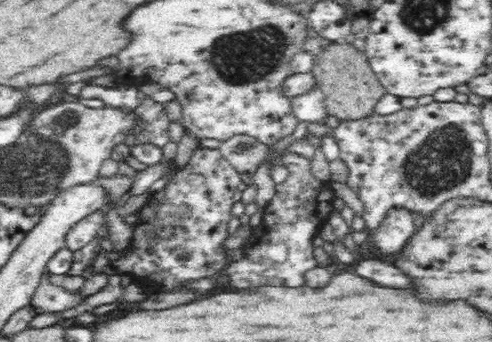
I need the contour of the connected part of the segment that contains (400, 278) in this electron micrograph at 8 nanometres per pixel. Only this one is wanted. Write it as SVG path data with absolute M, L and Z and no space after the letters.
M378 259L362 260L354 264L354 272L369 278L382 286L390 288L410 288L413 286L412 277L395 264L387 264Z

